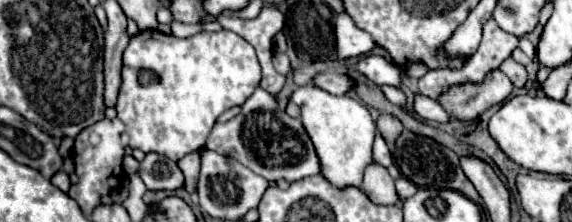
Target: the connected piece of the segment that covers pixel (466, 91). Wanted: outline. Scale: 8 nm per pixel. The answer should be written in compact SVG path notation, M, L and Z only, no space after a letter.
M494 69L482 83L452 87L440 97L440 105L458 121L470 121L476 119L490 105L506 101L512 91L512 81L500 69Z

